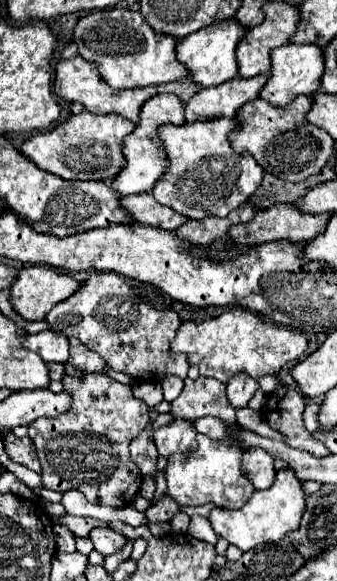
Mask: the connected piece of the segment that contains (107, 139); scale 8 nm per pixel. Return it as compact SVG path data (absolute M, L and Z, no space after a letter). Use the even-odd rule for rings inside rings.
M81 111L79 115L71 115L63 123L55 125L47 133L37 133L29 137L21 147L21 155L29 157L41 171L53 173L61 179L79 179L79 181L105 181L111 183L113 177L123 169L123 153L121 143L125 135L135 129L135 123L119 117L119 115L93 115L89 111Z

